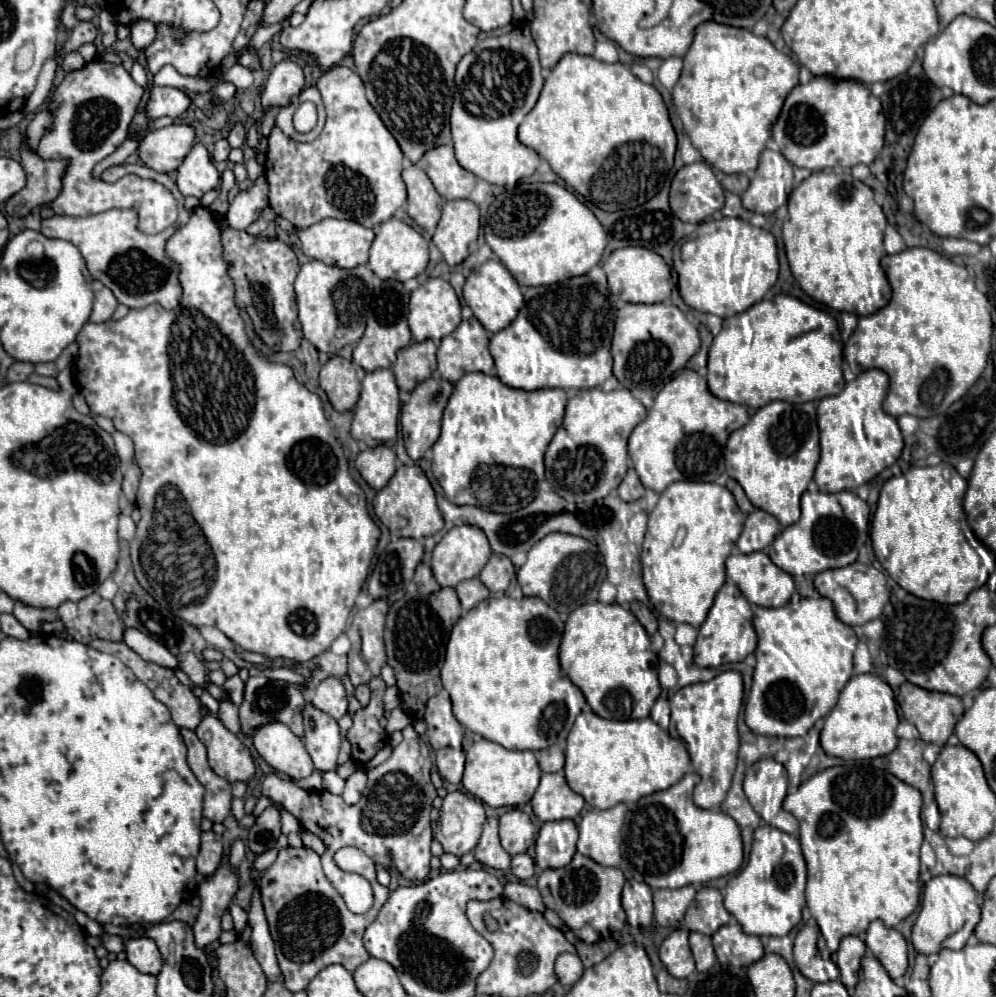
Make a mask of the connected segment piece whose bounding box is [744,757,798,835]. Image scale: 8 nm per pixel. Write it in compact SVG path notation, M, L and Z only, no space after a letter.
M764 757L756 761L744 777L744 793L754 811L772 827L796 835L798 819L782 809L782 801L788 789L788 775L784 765Z

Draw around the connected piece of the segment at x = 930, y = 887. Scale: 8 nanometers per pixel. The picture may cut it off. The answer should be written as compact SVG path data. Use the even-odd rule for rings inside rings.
M936 875L924 885L922 907L912 927L912 945L918 953L930 955L940 949L960 949L966 945L970 933L980 921L980 905L974 887L956 875Z

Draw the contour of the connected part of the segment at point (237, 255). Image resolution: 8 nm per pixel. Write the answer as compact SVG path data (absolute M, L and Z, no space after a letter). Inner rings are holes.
M230 227L222 231L222 247L224 261L228 263L228 275L236 287L236 305L246 309L256 335L260 335L272 351L296 351L302 343L294 295L294 279L300 269L296 253L280 239L252 237L246 231L234 231Z

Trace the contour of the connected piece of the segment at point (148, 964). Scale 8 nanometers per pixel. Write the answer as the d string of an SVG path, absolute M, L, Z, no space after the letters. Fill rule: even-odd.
M136 937L126 941L126 955L128 961L142 973L152 973L158 975L162 969L162 957L156 947L156 943L148 937Z

